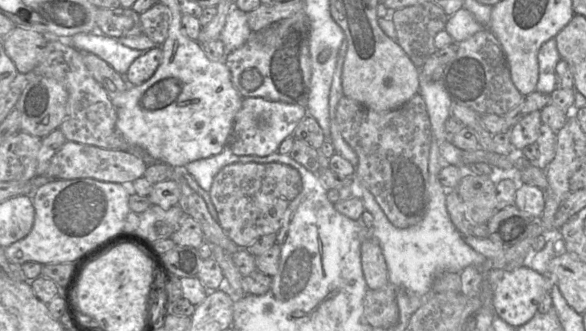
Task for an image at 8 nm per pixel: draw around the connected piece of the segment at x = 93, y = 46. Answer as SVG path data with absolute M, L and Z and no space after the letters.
M98 32L78 33L72 37L50 37L50 38L56 38L64 45L71 45L80 52L89 52L97 55L105 62L107 62L113 69L115 69L121 75L127 73L130 65L136 58L144 55L147 51L149 51L149 50L131 49L118 42L117 38L108 37Z

